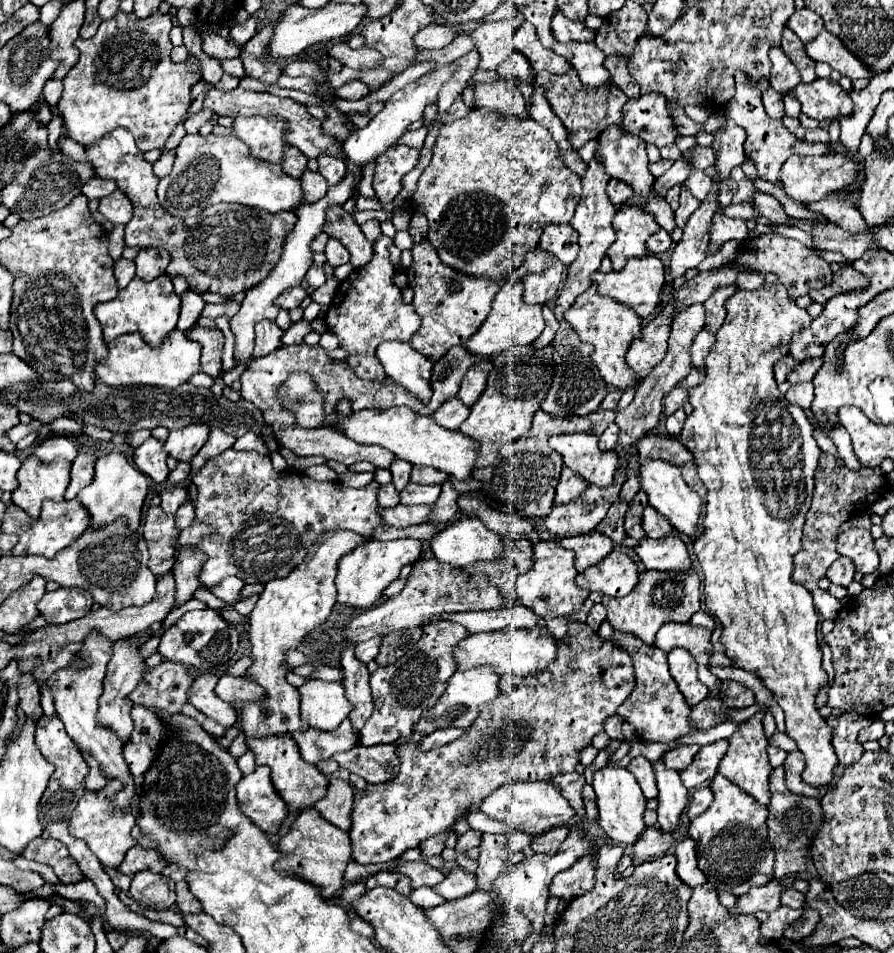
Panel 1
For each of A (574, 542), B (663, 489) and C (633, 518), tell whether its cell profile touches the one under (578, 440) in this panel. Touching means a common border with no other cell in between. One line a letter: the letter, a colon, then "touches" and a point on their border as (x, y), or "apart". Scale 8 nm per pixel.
A: apart
B: apart
C: apart

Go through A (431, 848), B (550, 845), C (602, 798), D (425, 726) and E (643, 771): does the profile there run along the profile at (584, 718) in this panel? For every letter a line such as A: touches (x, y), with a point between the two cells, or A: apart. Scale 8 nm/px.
A: touches (431, 836)
B: apart
C: apart
D: touches (488, 703)
E: apart

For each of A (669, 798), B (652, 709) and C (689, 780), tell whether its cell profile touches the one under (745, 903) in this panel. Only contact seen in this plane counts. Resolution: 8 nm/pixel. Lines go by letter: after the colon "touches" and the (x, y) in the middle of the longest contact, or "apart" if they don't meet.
A: apart
B: apart
C: apart

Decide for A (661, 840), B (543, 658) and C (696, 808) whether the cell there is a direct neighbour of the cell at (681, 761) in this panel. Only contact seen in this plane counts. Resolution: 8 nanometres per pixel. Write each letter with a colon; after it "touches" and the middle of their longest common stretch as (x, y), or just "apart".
A: apart
B: apart
C: apart

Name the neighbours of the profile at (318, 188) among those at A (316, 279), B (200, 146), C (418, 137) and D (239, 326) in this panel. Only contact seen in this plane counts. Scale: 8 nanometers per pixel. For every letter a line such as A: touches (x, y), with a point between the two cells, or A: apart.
A: apart
B: touches (303, 189)
C: apart
D: touches (318, 199)

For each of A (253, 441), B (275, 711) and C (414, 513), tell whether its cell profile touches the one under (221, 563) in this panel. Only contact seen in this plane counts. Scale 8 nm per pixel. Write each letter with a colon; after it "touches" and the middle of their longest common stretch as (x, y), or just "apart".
A: touches (251, 450)
B: touches (311, 546)
C: touches (382, 516)

